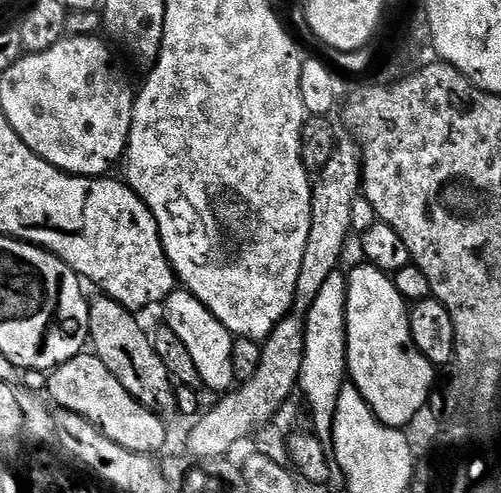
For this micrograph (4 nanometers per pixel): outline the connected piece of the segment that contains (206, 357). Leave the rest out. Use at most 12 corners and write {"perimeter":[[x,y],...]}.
{"perimeter":[[175,288],[163,324],[205,388],[231,390],[234,336],[194,294]]}

